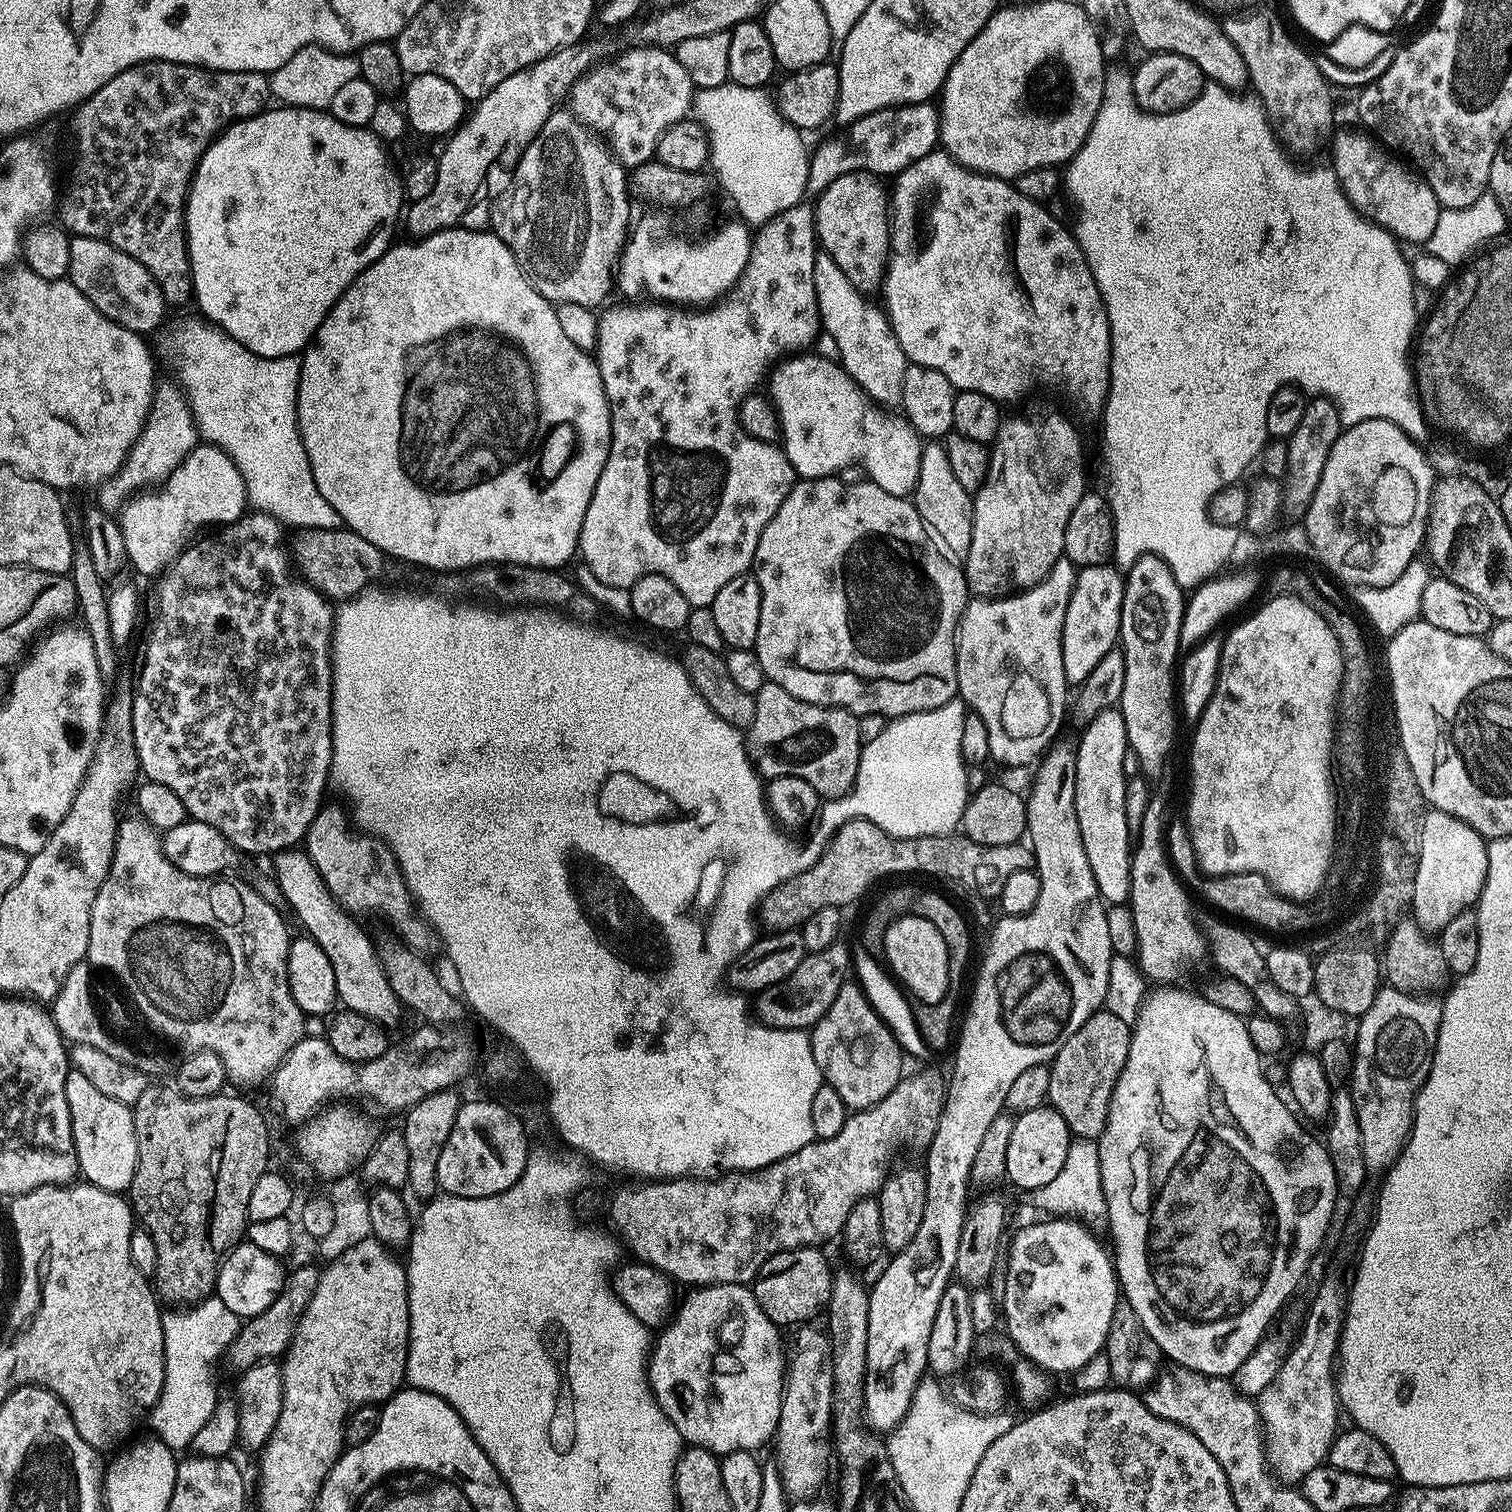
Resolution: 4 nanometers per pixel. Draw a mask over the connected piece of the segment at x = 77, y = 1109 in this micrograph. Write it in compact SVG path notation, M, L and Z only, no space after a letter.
M75 1070L69 1071L66 1078L66 1102L70 1106L70 1126L79 1175L95 1188L117 1194L127 1193L138 1162L138 1142L131 1107L114 1102L114 1098L106 1098L106 1094L99 1092Z

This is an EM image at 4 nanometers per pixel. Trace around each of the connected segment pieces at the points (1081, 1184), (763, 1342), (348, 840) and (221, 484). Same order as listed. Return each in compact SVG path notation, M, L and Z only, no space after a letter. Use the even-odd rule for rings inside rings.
M1077 1139L1068 1146L1066 1162L1057 1176L1046 1182L1046 1186L1031 1189L1032 1204L1056 1218L1071 1218L1080 1221L1093 1233L1103 1233L1108 1227L1106 1198L1102 1194L1102 1174L1100 1173L1100 1150L1089 1140Z
M710 1284L689 1292L651 1345L648 1385L652 1394L666 1418L674 1422L674 1430L678 1430L685 1445L704 1448L720 1458L731 1452L760 1450L775 1435L782 1406L786 1352L780 1349L781 1329L766 1318L751 1287Z
M330 804L321 807L306 837L308 857L328 892L353 917L381 916L384 920L400 920L400 932L409 940L408 944L413 949L424 950L420 948L434 940L434 932L429 921L417 915L417 905L408 891L408 881L400 871L395 854L383 839L372 834L363 836L360 832L352 832L347 814L338 805Z
M197 443L196 449L159 486L137 491L124 501L118 523L127 563L132 563L144 576L159 577L180 557L199 528L233 524L245 515L247 504L246 486L238 466L215 444Z

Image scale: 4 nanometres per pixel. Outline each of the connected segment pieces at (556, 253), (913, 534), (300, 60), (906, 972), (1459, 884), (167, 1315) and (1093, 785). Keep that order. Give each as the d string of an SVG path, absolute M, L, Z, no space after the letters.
M557 110L553 112L550 118L546 118L540 133L526 146L526 150L520 156L511 176L512 185L506 188L503 195L495 201L490 221L491 231L495 232L498 238L502 238L502 242L506 242L510 254L514 254L518 266L524 271L524 277L535 286L538 294L542 294L546 299L551 300L553 305L574 303L593 310L599 309L605 303L603 300L607 298L608 291L612 288L612 267L618 264L618 259L621 257L626 239L630 234L630 219L628 220L630 176L624 165L620 163L615 151L609 147L603 136L593 132L579 116L568 110L565 112Z
M819 476L816 480L797 479L782 506L778 506L778 514L766 522L766 530L762 530L762 538L758 538L758 550L752 559L751 571L762 594L762 618L758 618L758 638L754 651L758 654L758 662L762 662L764 675L771 683L782 686L782 690L794 694L794 698L802 702L820 704L824 708L844 708L858 718L866 714L895 718L946 706L946 702L958 696L956 627L960 625L960 615L970 599L963 567L946 550L944 543L924 525L911 499L886 494L882 486L871 482L848 485L840 479L844 478Z
M307 44L290 62L282 62L278 70L268 76L268 91L273 101L289 108L331 109L334 94L346 86L346 82L357 79L360 75L359 62L352 54L333 52L331 48L319 44Z
M915 914L899 916L884 935L883 959L891 975L913 997L916 995L915 999L919 1003L942 1002L942 998L948 992L948 947L942 934L938 934L938 930L934 930L934 926L926 922L926 918Z
M1428 810L1420 822L1420 837L1417 846L1417 874L1414 878L1413 898L1410 903L1414 919L1429 934L1439 934L1455 915L1471 909L1480 899L1480 892L1486 882L1488 869L1488 845L1466 822L1445 812Z
M213 1294L207 1296L205 1300L198 1300L191 1306L172 1306L161 1311L160 1321L162 1322L162 1334L164 1335L164 1385L160 1391L158 1402L152 1407L150 1421L155 1439L161 1440L166 1447L173 1450L188 1448L193 1438L206 1426L210 1414L214 1414L218 1393L216 1393L216 1380L212 1377L212 1371L216 1368L216 1363L220 1360L220 1355L227 1353L232 1347L232 1342L240 1333L241 1317L226 1306Z
M1119 707L1108 708L1083 725L1080 745L1074 749L1076 781L1074 806L1078 810L1083 846L1094 873L1102 900L1110 906L1125 905L1131 899L1132 829L1126 820L1126 786L1124 759L1130 751L1126 722Z

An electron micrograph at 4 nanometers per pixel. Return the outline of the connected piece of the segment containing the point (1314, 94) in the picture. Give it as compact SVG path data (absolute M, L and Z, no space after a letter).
M1236 10L1222 20L1222 27L1226 38L1238 48L1239 54L1248 71L1251 91L1255 93L1269 120L1272 121L1277 137L1282 141L1285 149L1312 148L1316 139L1327 130L1332 120L1332 98L1328 94L1330 84L1319 72L1315 59L1307 56L1298 45L1292 41L1290 33L1284 29L1284 24L1272 12L1244 12Z

